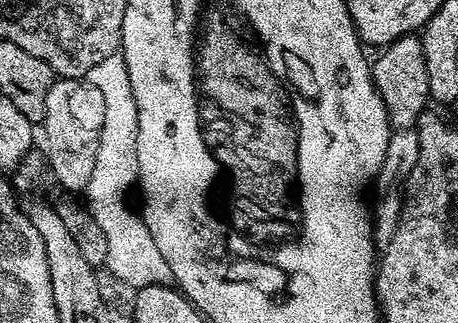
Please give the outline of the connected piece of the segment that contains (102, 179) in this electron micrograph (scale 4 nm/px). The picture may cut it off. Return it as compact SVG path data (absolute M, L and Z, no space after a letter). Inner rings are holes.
M115 54L104 58L104 62L96 62L88 79L100 94L104 94L104 126L102 141L96 150L96 167L84 190L84 200L100 230L104 230L104 238L108 238L110 256L105 267L110 268L130 290L153 284L170 284L172 277L168 262L164 262L164 254L156 250L154 236L136 204L134 208L134 196L136 200L136 189L140 184L136 158L138 111L136 98L132 98L132 82L128 82L128 66L121 54Z

